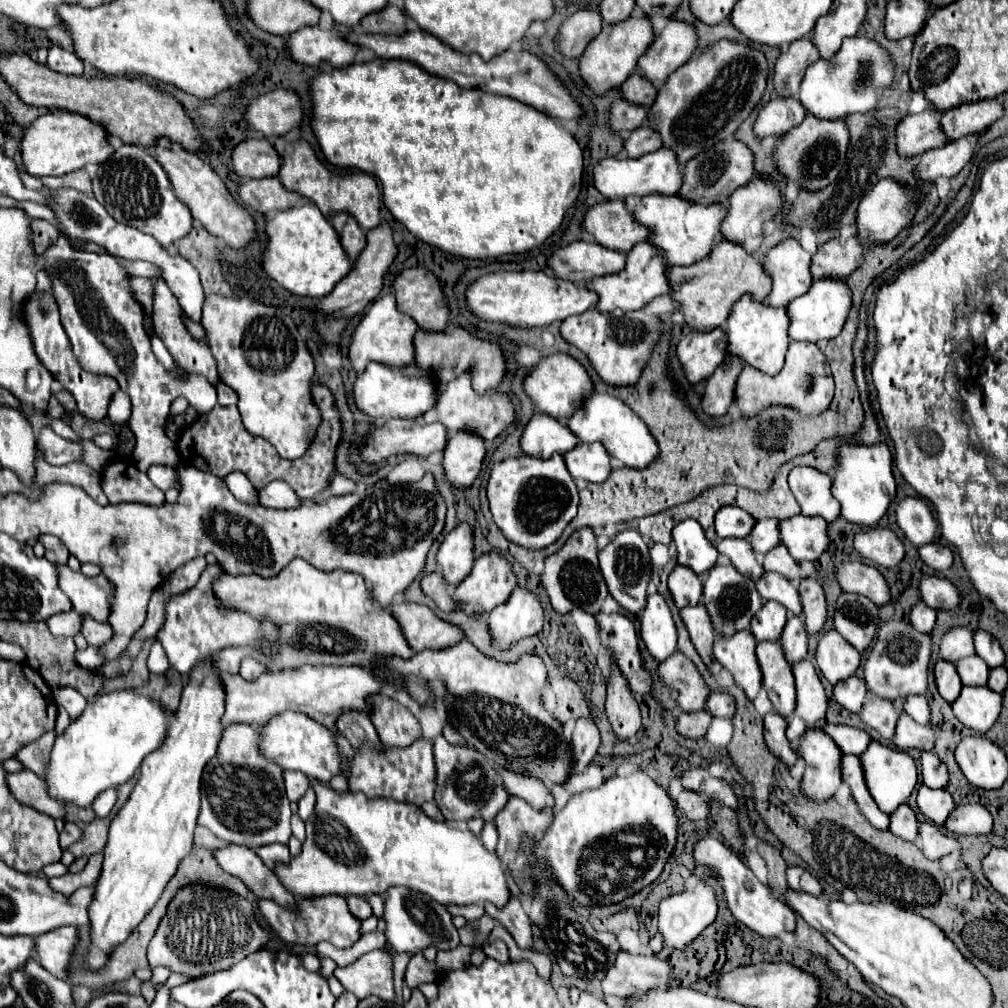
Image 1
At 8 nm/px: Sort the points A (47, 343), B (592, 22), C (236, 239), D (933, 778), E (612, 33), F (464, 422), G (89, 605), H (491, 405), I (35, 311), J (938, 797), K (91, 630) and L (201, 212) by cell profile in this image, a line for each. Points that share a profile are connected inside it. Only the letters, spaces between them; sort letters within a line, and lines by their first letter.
A I
B
C L
D
E
F H
G
J
K

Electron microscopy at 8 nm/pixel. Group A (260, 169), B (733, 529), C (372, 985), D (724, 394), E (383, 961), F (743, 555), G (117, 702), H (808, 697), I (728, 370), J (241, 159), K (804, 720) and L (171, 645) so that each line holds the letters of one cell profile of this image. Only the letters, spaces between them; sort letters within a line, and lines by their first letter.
A J
B
C E
D I
F
G
H K
L

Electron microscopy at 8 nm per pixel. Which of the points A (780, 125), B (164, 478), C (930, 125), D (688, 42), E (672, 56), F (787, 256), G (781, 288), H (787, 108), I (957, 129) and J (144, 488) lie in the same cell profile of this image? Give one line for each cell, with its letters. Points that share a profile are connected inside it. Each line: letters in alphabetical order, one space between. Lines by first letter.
A H
B
C
D E
F G
I
J

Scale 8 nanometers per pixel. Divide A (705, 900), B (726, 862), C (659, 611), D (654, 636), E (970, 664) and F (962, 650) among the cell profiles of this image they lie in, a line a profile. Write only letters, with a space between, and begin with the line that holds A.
A
B
C D
E
F

